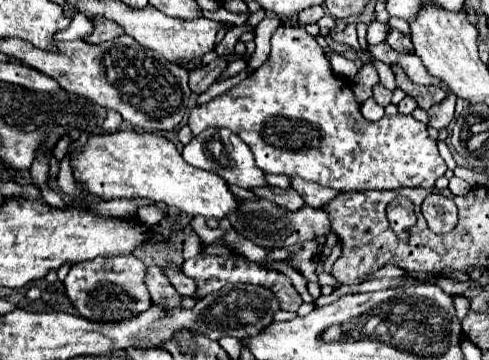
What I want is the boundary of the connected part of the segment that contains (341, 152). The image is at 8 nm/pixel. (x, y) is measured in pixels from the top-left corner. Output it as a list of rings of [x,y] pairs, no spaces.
[[[279,25],[271,37],[269,59],[245,77],[239,85],[217,95],[209,103],[195,105],[189,113],[189,129],[193,135],[209,127],[227,127],[249,145],[257,167],[265,173],[301,177],[337,191],[369,191],[369,189],[399,189],[423,187],[431,189],[447,171],[445,161],[437,151],[437,143],[429,137],[427,125],[413,115],[385,115],[379,121],[367,121],[361,115],[361,103],[355,99],[351,85],[337,77],[313,35],[301,27]]]

